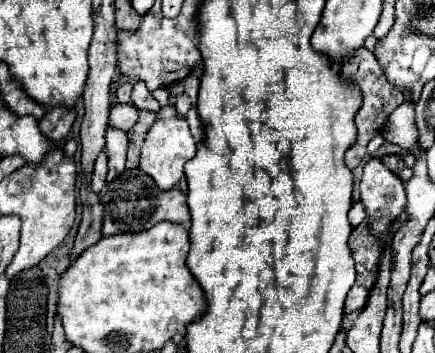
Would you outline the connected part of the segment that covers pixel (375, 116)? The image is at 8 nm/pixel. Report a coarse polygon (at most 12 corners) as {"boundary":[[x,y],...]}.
{"boundary":[[367,49],[341,63],[341,75],[363,93],[359,137],[345,153],[355,169],[369,141],[403,103]]}

